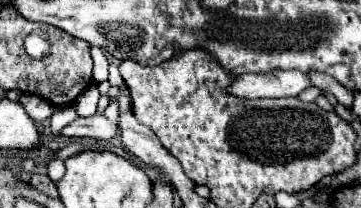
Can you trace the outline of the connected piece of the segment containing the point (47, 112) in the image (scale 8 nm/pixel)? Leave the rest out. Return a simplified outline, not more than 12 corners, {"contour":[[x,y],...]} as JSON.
{"contour":[[35,94],[18,101],[35,122],[54,112],[52,104]]}

